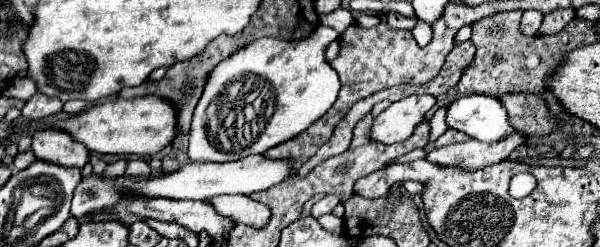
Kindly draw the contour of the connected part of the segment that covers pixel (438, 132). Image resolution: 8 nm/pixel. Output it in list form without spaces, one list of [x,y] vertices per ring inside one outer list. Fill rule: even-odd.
[[[441,107],[435,111],[435,115],[431,117],[429,125],[431,125],[431,135],[429,135],[429,143],[437,141],[445,131],[447,131],[447,125],[445,125],[445,111],[447,107]]]

